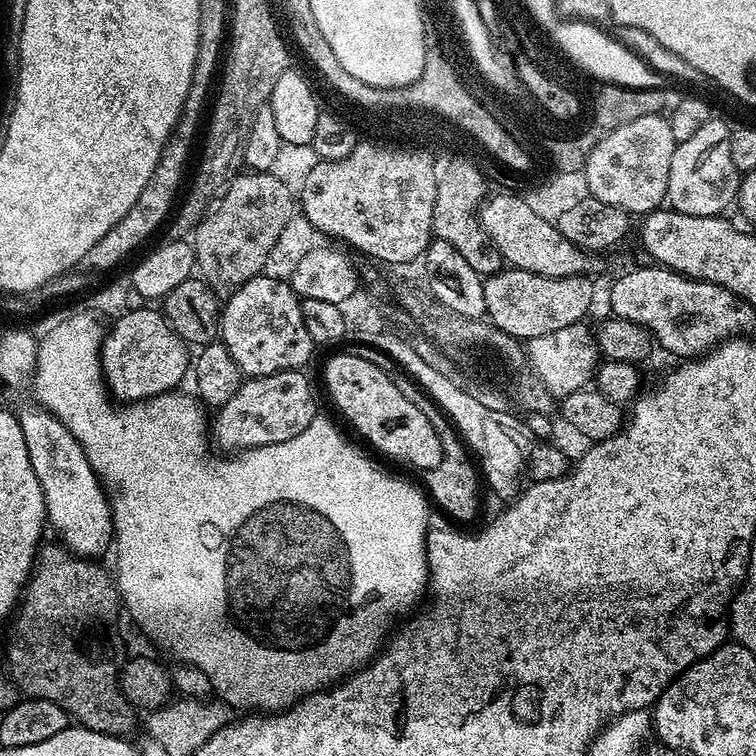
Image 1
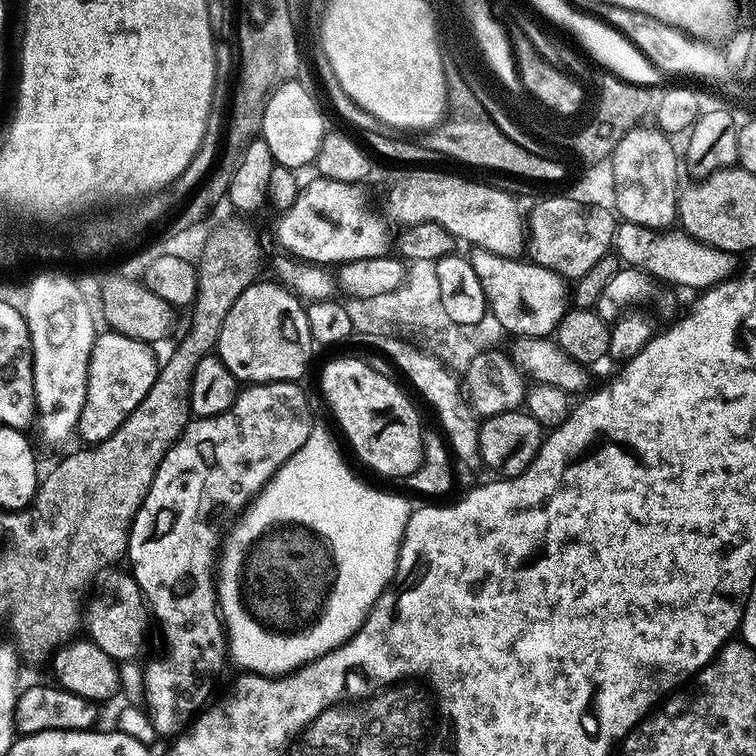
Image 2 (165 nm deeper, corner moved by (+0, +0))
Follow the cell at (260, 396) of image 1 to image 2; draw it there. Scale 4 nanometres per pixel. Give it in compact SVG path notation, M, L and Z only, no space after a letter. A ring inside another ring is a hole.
M273 380L270 384L249 384L243 390L237 391L236 400L222 414L217 416L201 416L193 419L188 427L184 429L184 433L177 438L176 443L172 445L171 450L162 458L162 462L158 466L158 470L154 474L154 482L150 482L150 490L146 494L146 498L142 502L142 506L138 510L132 525L128 531L128 551L126 560L132 563L130 573L140 587L144 603L147 605L147 611L150 613L151 619L160 623L160 632L164 635L164 644L168 647L168 652L161 654L157 660L152 660L147 665L143 665L144 679L144 697L143 707L146 709L150 722L156 731L157 737L175 738L192 723L194 717L209 703L208 695L212 692L212 687L216 684L216 679L220 676L220 671L227 665L230 660L228 650L228 637L224 622L220 614L220 601L217 595L218 585L218 557L222 552L222 534L220 538L220 527L224 523L229 523L228 516L236 518L247 509L248 505L256 499L257 494L268 485L268 479L279 470L282 465L287 462L291 456L299 450L302 442L306 442L306 438L310 438L310 430L314 423L312 412L308 409L308 396L300 389L299 383L291 380Z

